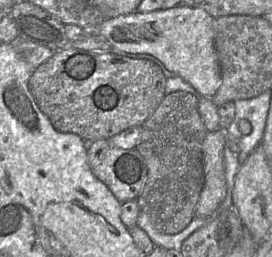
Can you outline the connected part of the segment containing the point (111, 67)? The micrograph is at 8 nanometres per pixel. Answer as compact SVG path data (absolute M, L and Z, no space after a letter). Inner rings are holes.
M70 47L55 51L51 58L31 73L28 82L28 89L36 104L47 116L55 130L77 134L88 143L100 139L110 139L131 127L141 127L164 98L165 86L164 73L150 60L128 58L112 51Z

